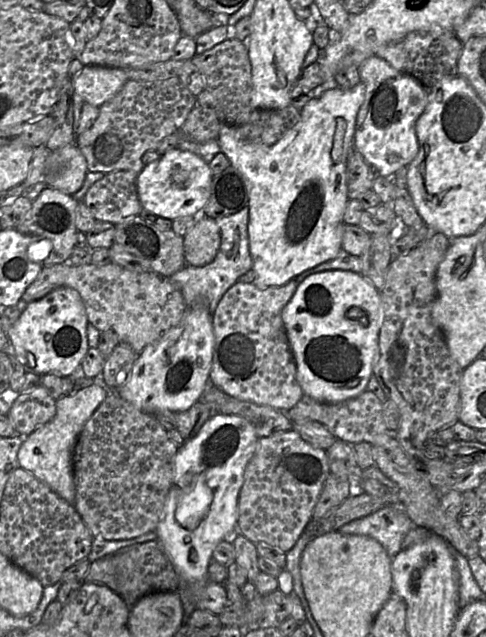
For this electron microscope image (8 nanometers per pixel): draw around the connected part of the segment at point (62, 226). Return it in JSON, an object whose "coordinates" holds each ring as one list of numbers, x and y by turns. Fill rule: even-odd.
{"coordinates":[[49,186,32,201,32,207,27,216,16,227,21,234,31,240,29,256,32,260,41,262,43,267,68,262,76,247,78,230,75,216,78,202,72,195]]}

